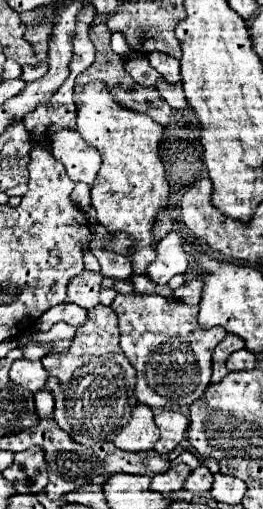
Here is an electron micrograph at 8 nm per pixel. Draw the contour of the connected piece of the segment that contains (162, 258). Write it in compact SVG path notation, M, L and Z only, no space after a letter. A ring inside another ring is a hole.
M168 233L164 239L160 239L156 245L156 253L158 253L156 259L146 269L146 275L154 283L164 285L170 281L170 277L178 273L186 273L188 259L182 247L182 239L176 233Z

